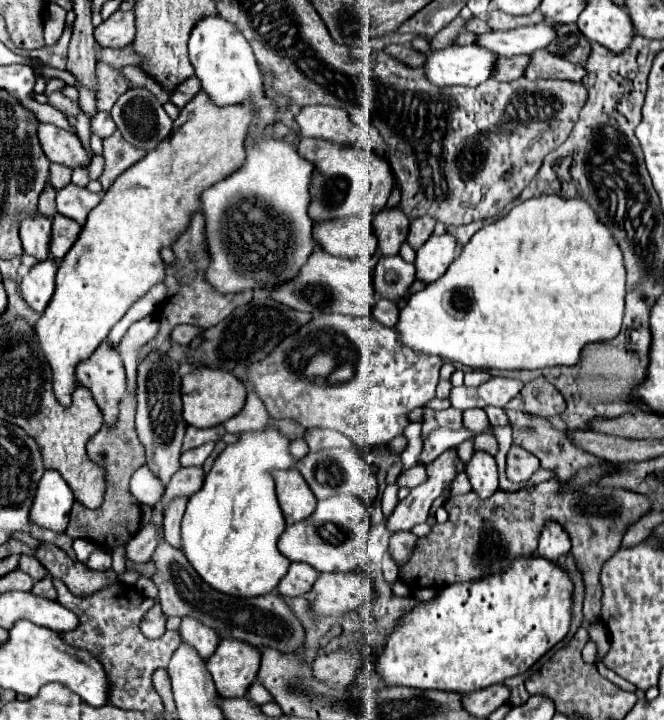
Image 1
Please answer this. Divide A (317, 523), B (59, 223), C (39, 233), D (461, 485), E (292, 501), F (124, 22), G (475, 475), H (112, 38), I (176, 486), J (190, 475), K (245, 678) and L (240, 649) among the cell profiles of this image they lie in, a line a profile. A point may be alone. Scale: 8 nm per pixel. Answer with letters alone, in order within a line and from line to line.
A
B
C
D
E
F H
G
I J
K L

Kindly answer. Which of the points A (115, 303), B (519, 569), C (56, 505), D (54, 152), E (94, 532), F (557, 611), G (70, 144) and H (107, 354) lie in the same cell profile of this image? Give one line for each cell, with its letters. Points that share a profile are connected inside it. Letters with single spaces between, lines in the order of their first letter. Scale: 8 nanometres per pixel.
A
B F
C
D G
E
H

